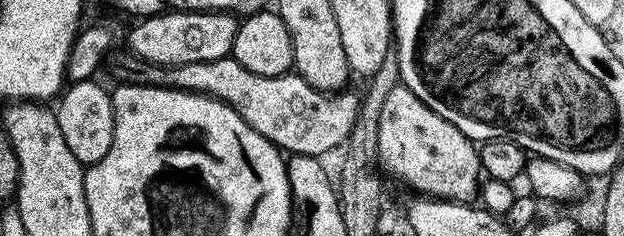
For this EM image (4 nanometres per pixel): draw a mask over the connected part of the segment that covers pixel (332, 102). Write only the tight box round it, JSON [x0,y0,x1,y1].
[108,53,360,157]

